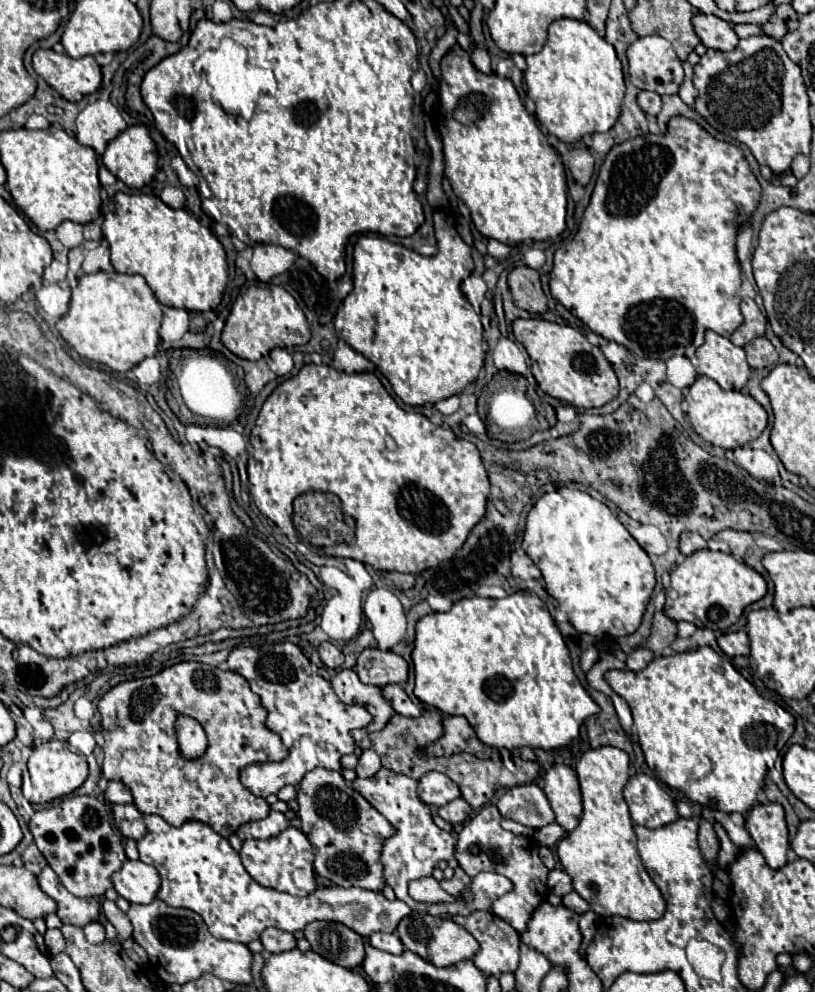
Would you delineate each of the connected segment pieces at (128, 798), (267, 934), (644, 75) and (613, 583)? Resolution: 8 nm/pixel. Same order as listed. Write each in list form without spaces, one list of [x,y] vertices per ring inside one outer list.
[[[109,782],[107,790],[105,790],[105,798],[111,802],[111,804],[131,804],[133,802],[133,796],[131,796],[131,790],[123,784],[123,782]]]
[[[267,928],[267,930],[263,930],[263,934],[261,934],[259,940],[261,940],[263,948],[267,952],[271,952],[271,954],[281,954],[281,952],[287,952],[287,950],[295,948],[293,934],[283,932],[279,928]]]
[[[645,36],[635,40],[629,50],[629,76],[641,90],[657,94],[677,94],[683,82],[683,64],[673,46],[661,36]]]
[[[565,486],[543,494],[527,516],[523,550],[539,566],[547,592],[559,602],[559,610],[569,616],[569,622],[577,632],[591,634],[597,640],[607,640],[629,636],[639,628],[643,612],[655,588],[655,568],[647,552],[639,548],[637,540],[603,502],[595,500],[587,492]]]

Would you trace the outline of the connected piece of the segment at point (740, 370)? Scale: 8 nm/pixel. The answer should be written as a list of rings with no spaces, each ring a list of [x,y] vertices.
[[[713,330],[705,332],[705,344],[690,360],[698,374],[713,378],[723,390],[743,390],[751,374],[745,350]]]

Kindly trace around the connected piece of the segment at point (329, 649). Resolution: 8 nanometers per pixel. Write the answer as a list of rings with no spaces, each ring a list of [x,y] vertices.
[[[321,642],[319,644],[319,656],[323,660],[323,664],[329,668],[329,670],[339,670],[343,666],[343,652],[333,644],[333,642]]]

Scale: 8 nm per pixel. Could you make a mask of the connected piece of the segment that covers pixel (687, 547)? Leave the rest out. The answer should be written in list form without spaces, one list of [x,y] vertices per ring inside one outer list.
[[[683,532],[683,534],[681,534],[679,550],[681,550],[685,556],[689,556],[689,554],[693,554],[693,552],[697,552],[697,550],[703,550],[703,548],[707,548],[707,542],[705,542],[697,532]]]

